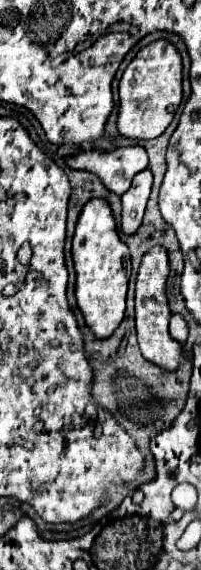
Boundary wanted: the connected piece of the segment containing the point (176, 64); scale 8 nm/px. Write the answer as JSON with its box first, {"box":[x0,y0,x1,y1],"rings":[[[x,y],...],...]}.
{"box":[117,39,181,139],"rings":[[[167,39],[153,41],[135,55],[119,83],[121,105],[117,127],[123,137],[155,139],[169,127],[177,107],[181,105],[181,71],[181,55]]]}

